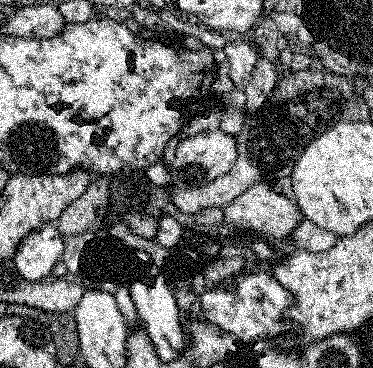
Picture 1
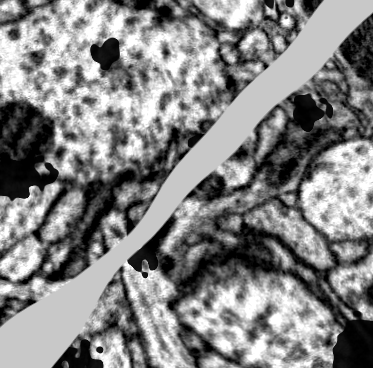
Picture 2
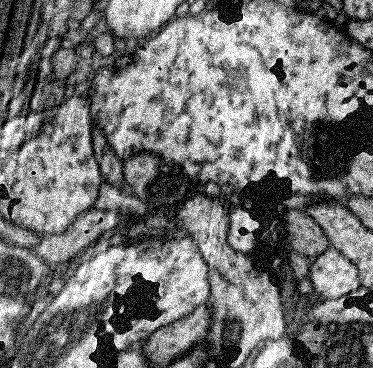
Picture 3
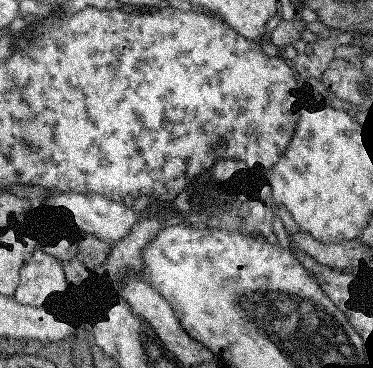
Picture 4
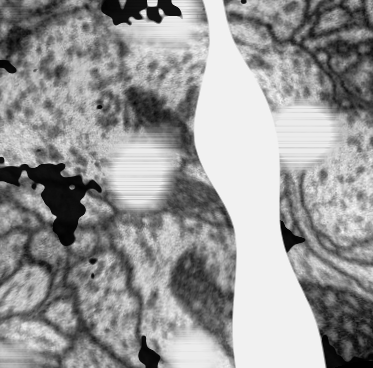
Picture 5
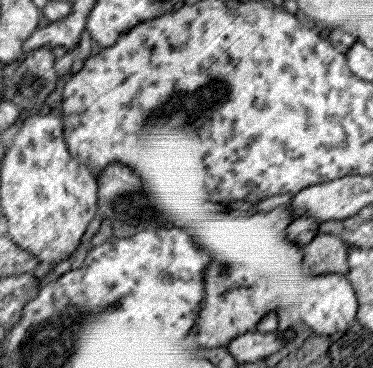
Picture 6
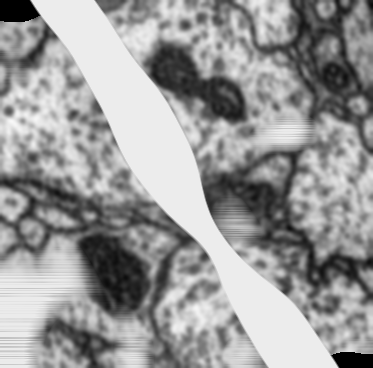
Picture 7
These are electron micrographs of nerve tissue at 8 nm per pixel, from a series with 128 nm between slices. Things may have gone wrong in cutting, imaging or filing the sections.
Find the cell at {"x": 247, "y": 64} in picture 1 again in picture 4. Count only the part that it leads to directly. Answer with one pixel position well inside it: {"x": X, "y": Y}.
{"x": 289, "y": 32}

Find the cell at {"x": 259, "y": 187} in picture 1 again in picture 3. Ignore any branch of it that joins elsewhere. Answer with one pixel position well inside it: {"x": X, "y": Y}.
{"x": 56, "y": 249}

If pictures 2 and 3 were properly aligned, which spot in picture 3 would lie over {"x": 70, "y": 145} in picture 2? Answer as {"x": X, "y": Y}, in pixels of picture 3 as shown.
{"x": 281, "y": 156}

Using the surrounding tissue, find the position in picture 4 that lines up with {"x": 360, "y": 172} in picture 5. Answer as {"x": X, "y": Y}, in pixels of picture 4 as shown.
{"x": 341, "y": 171}

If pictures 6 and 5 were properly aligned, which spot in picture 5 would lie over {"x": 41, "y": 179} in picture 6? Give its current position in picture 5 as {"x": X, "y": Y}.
{"x": 349, "y": 176}

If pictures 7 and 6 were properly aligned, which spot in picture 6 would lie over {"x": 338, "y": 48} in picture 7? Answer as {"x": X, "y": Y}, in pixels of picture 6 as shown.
{"x": 36, "y": 49}

